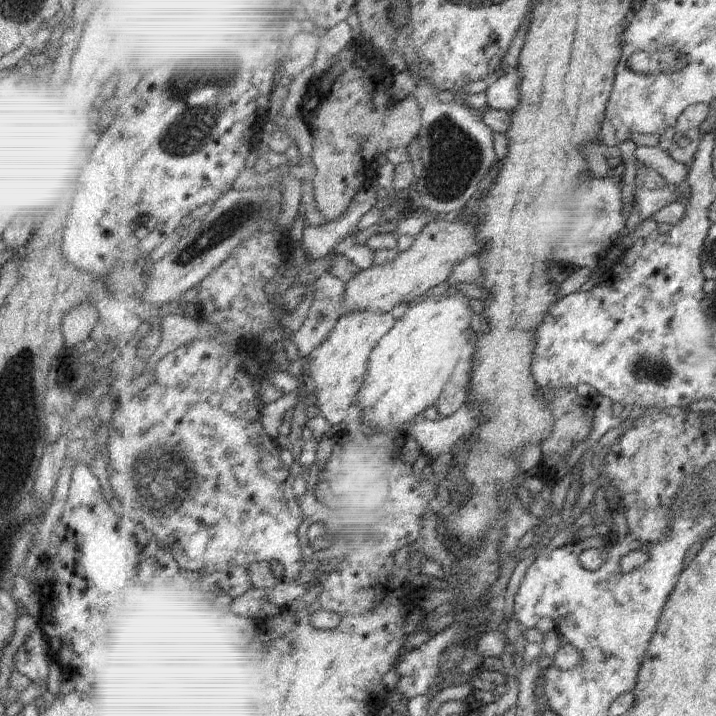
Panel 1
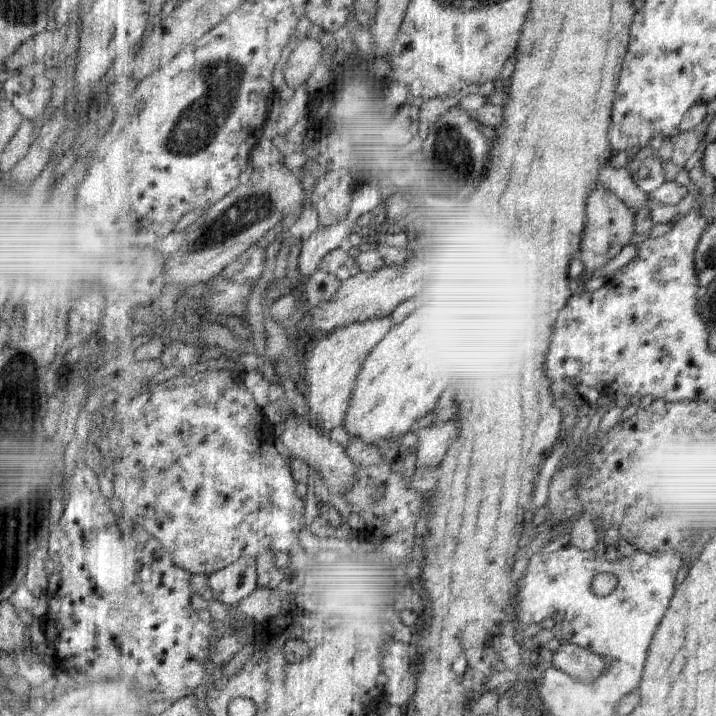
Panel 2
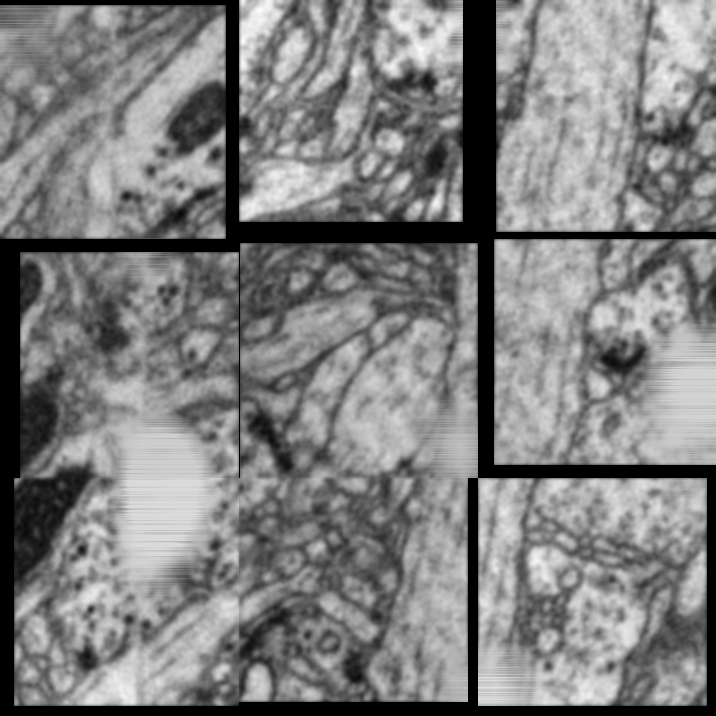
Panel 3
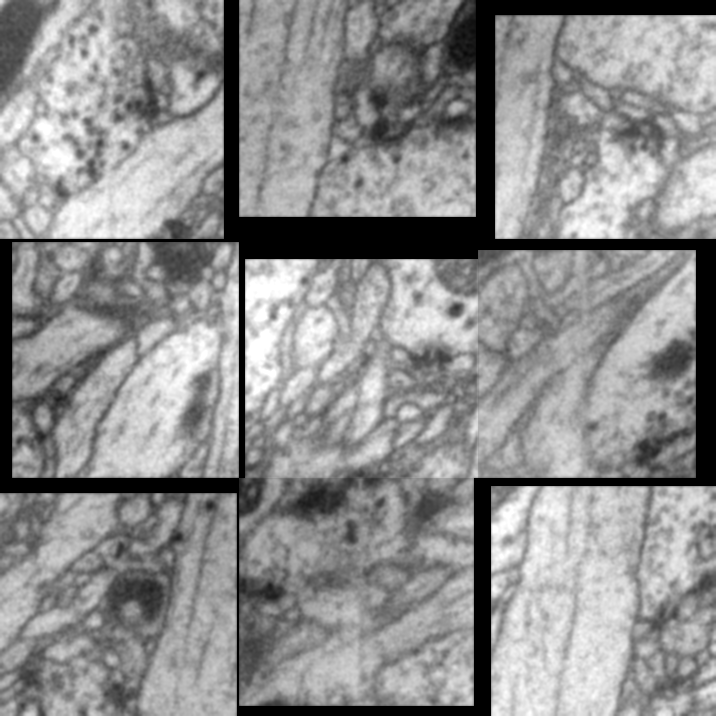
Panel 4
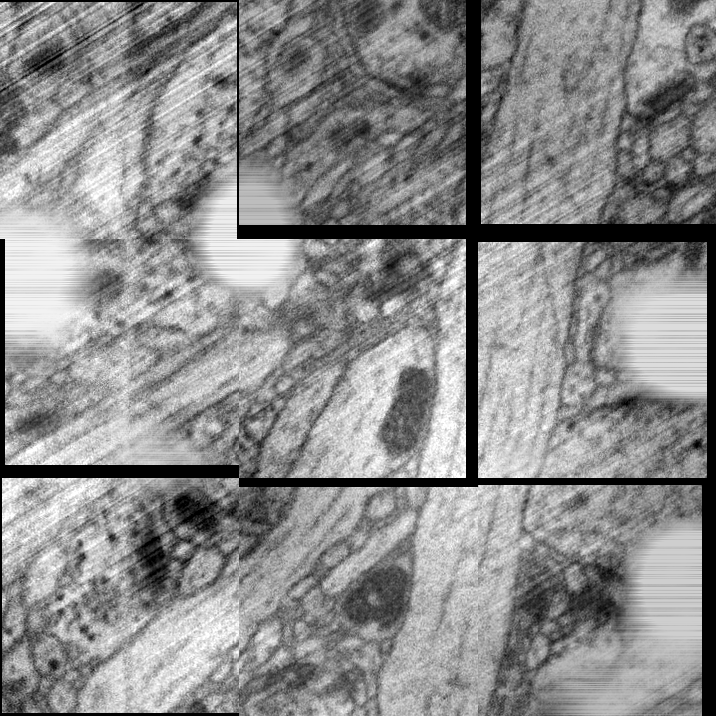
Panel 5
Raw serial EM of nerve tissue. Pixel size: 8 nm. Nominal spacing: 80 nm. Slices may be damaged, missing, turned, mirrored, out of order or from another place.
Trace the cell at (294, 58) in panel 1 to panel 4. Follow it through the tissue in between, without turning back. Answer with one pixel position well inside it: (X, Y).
(314, 341)

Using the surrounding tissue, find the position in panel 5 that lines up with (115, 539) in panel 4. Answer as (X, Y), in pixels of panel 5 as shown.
(355, 533)

